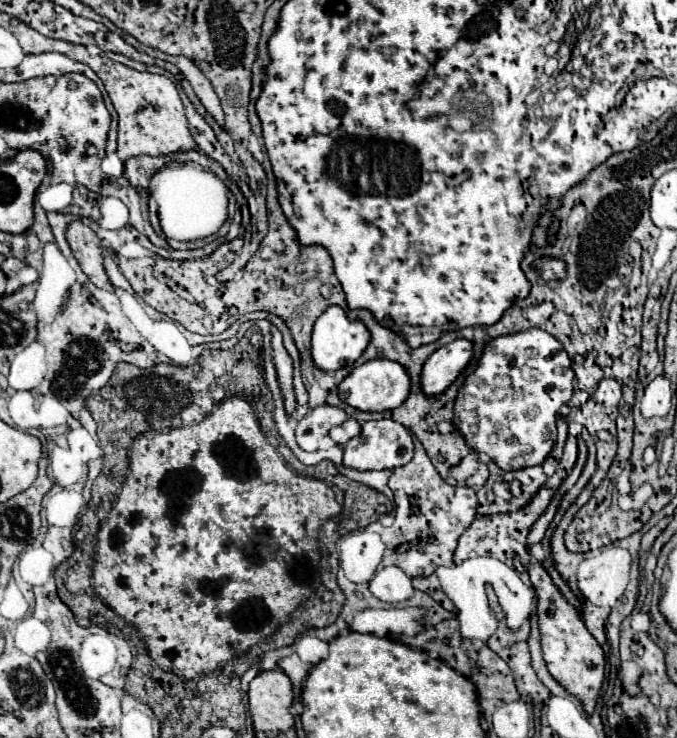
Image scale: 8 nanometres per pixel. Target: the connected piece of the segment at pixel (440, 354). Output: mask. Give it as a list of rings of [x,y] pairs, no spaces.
[[[455,339],[439,347],[425,363],[421,383],[427,395],[443,393],[473,359],[473,341]]]

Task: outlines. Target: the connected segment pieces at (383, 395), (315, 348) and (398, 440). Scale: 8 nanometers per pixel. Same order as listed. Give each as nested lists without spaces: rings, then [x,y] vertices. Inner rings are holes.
[[[371,359],[359,365],[349,377],[343,379],[343,383],[339,385],[339,395],[345,403],[349,403],[355,409],[387,411],[399,407],[409,397],[409,389],[411,389],[411,377],[401,363],[391,359]]]
[[[333,305],[315,321],[313,337],[311,337],[311,355],[313,355],[313,361],[315,361],[315,365],[319,369],[337,371],[337,369],[341,369],[345,365],[353,365],[361,357],[365,347],[369,345],[369,339],[371,339],[371,333],[363,325],[363,321],[349,319],[345,315],[343,307]]]
[[[381,419],[363,423],[361,433],[345,443],[343,463],[359,471],[373,471],[373,469],[379,471],[379,469],[401,467],[403,463],[411,461],[411,455],[413,455],[413,435],[407,431],[407,427],[403,427],[393,419]]]

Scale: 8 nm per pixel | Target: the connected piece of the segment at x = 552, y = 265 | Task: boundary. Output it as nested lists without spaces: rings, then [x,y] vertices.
[[[535,259],[533,269],[539,271],[541,279],[565,279],[567,265],[563,259]]]

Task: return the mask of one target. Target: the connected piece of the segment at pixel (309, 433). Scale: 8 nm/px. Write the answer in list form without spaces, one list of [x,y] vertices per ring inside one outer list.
[[[319,405],[315,409],[311,409],[297,425],[295,429],[295,437],[297,437],[297,445],[305,451],[317,451],[319,449],[319,441],[329,435],[331,427],[341,425],[343,421],[347,421],[349,415],[341,409],[341,407],[329,407],[329,405]]]

